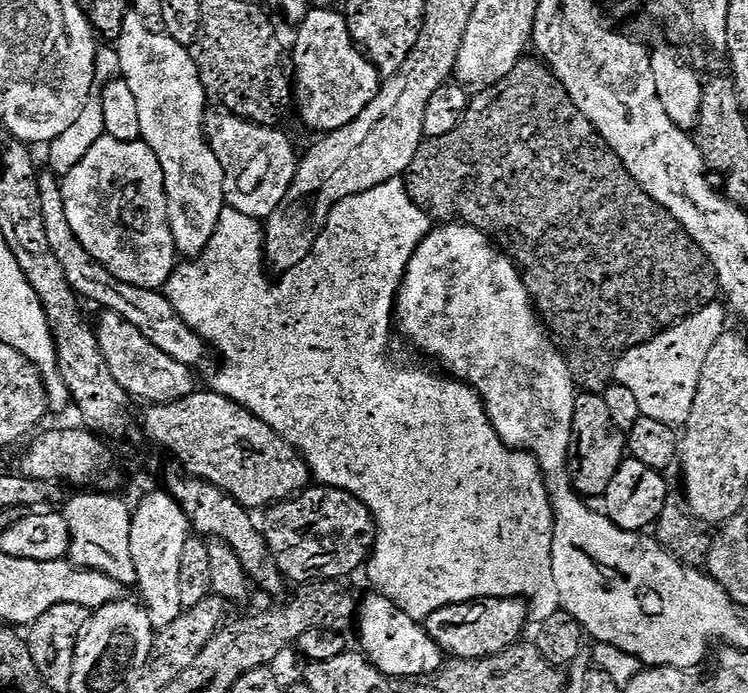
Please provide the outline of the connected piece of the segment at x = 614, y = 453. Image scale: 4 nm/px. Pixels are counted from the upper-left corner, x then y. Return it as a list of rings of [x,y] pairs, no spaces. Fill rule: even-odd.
[[[581,391],[576,398],[568,447],[568,477],[572,479],[572,487],[584,498],[603,497],[606,486],[610,486],[610,478],[618,474],[625,459],[625,433],[618,426],[614,426],[614,418],[610,418],[610,410],[606,407],[603,395]]]

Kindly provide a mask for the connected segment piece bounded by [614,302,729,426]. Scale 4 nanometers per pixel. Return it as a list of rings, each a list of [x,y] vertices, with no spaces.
[[[723,303],[707,304],[650,342],[631,348],[619,360],[616,364],[615,383],[626,386],[626,390],[631,390],[634,398],[638,398],[641,416],[673,426],[683,426],[688,421],[706,354],[710,354],[710,346],[714,346],[714,342],[718,342],[726,330],[727,324],[724,323],[728,320],[727,315],[729,313]]]

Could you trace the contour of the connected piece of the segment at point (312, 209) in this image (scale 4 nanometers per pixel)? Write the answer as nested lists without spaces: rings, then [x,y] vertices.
[[[348,124],[336,132],[321,135],[317,140],[320,141],[305,156],[303,153],[299,157],[292,185],[290,190],[286,190],[286,198],[278,202],[274,214],[266,217],[262,228],[263,259],[267,267],[272,267],[276,272],[288,274],[299,269],[300,263],[308,255],[313,255],[334,206],[346,198],[374,190],[374,186],[382,186],[382,182],[403,177],[421,145],[415,135],[394,140],[357,140]]]

